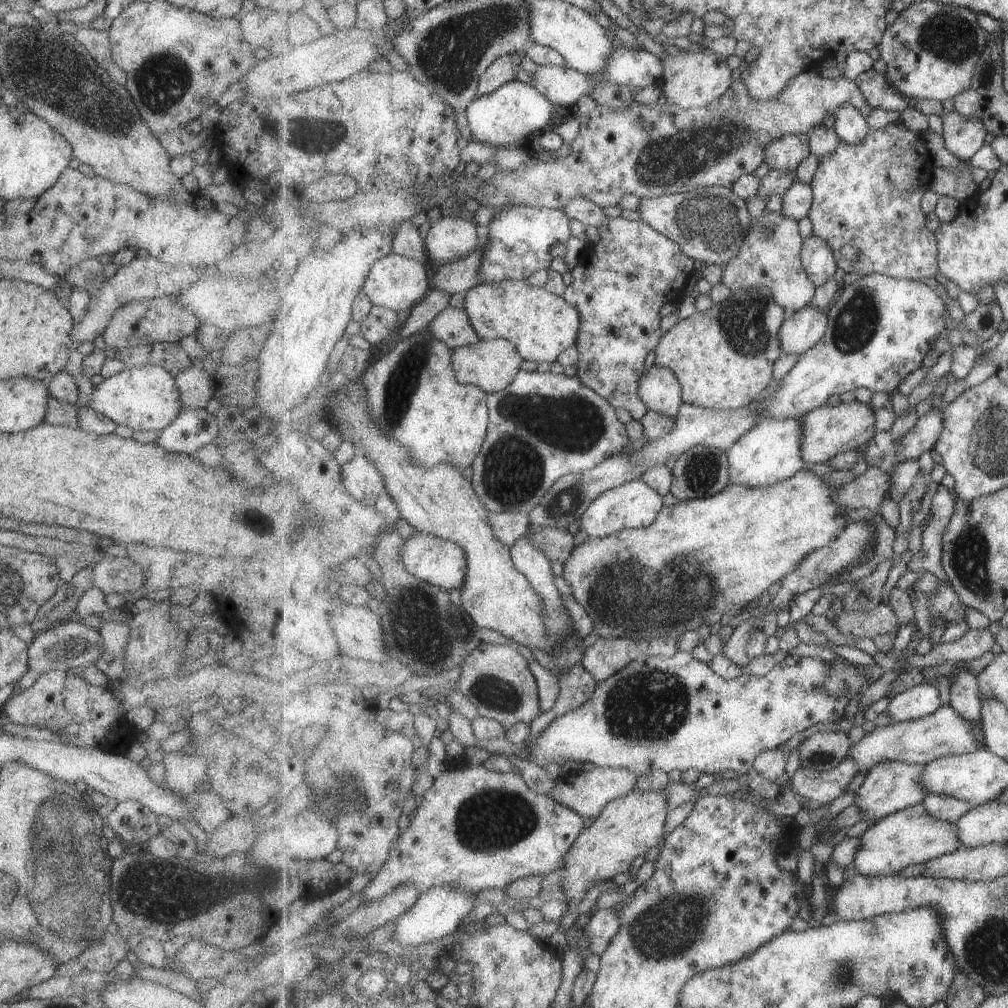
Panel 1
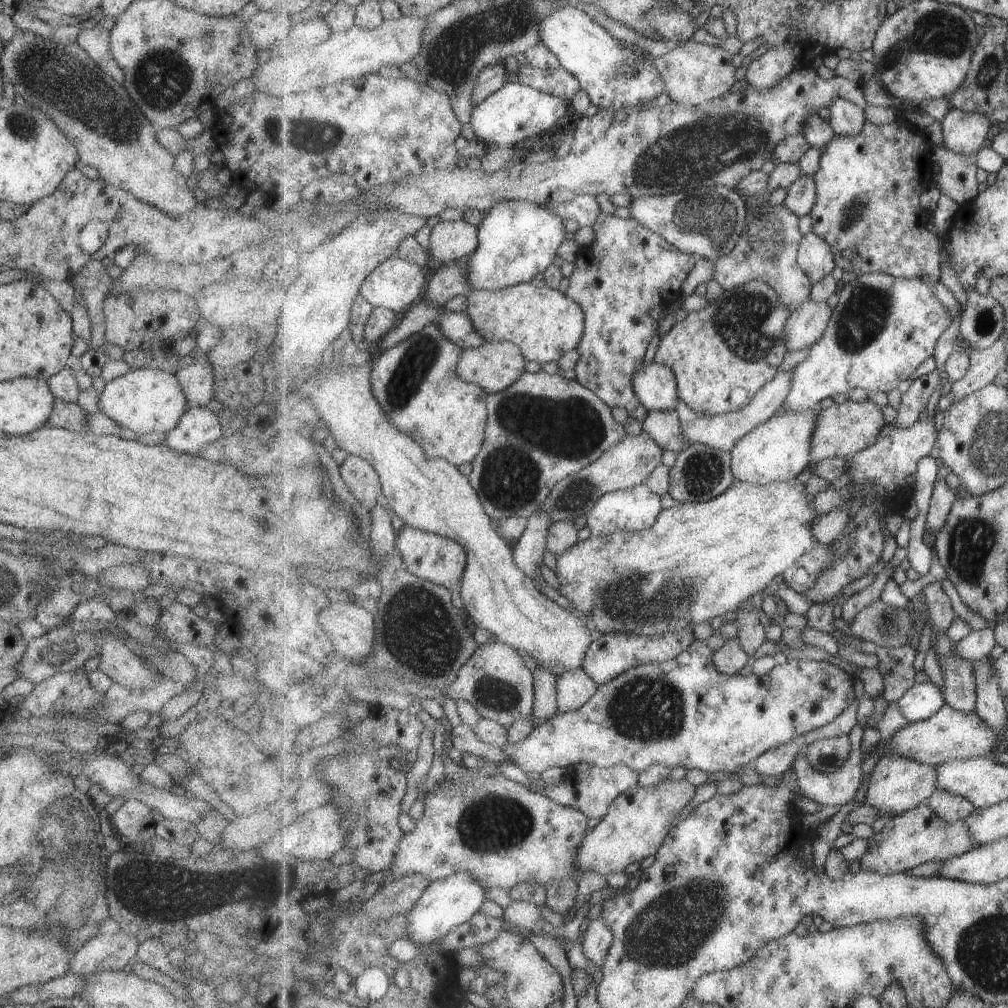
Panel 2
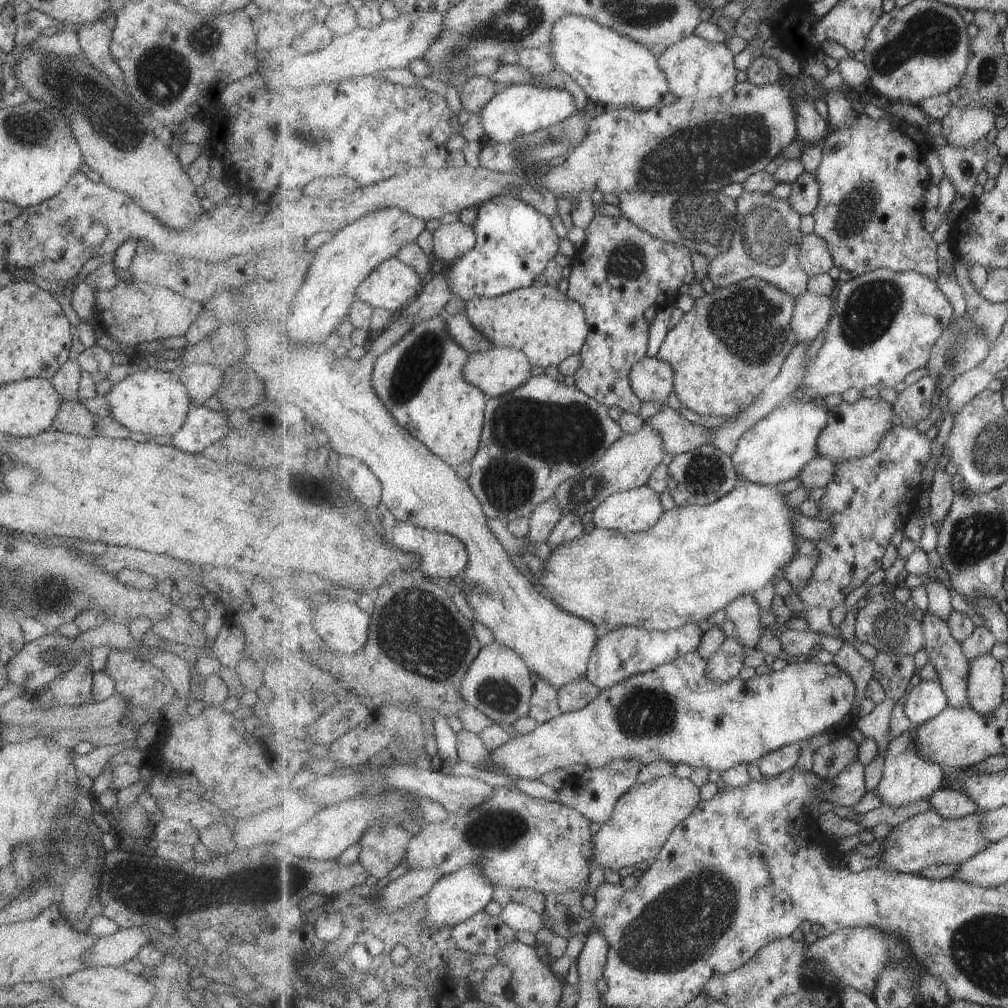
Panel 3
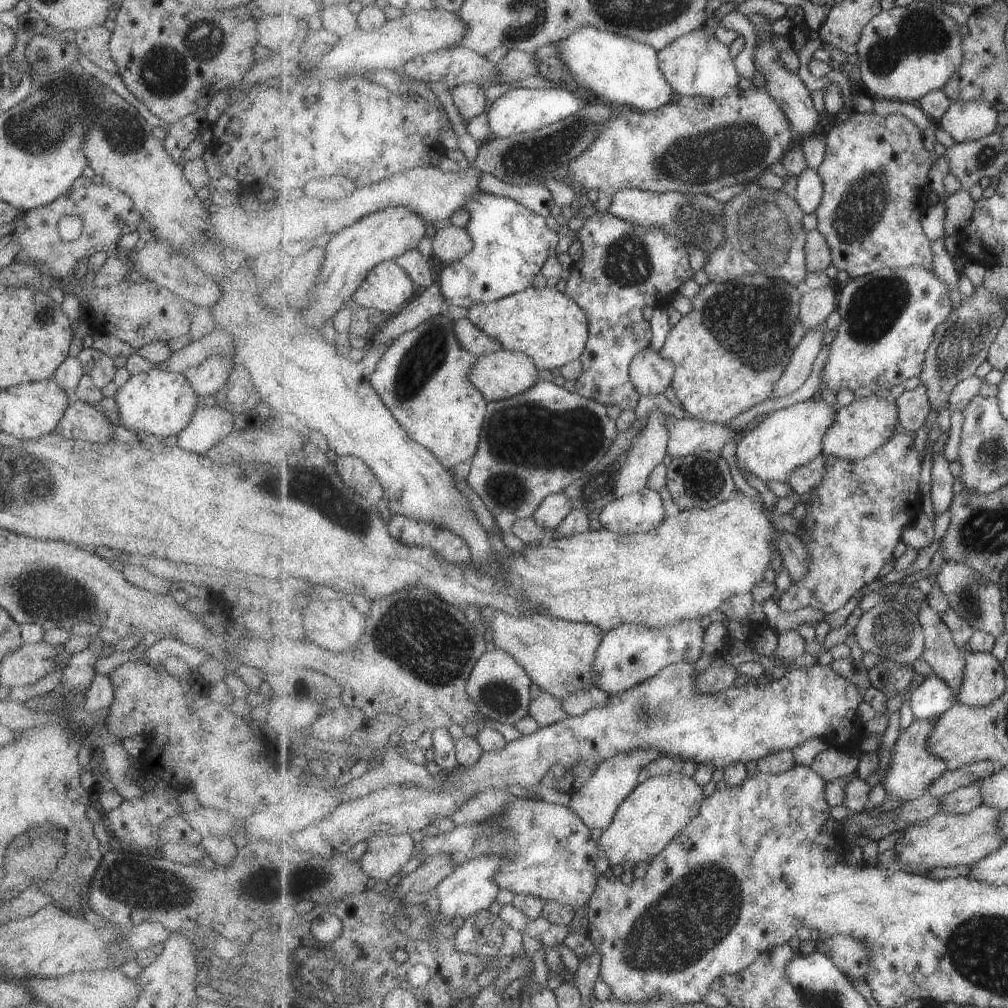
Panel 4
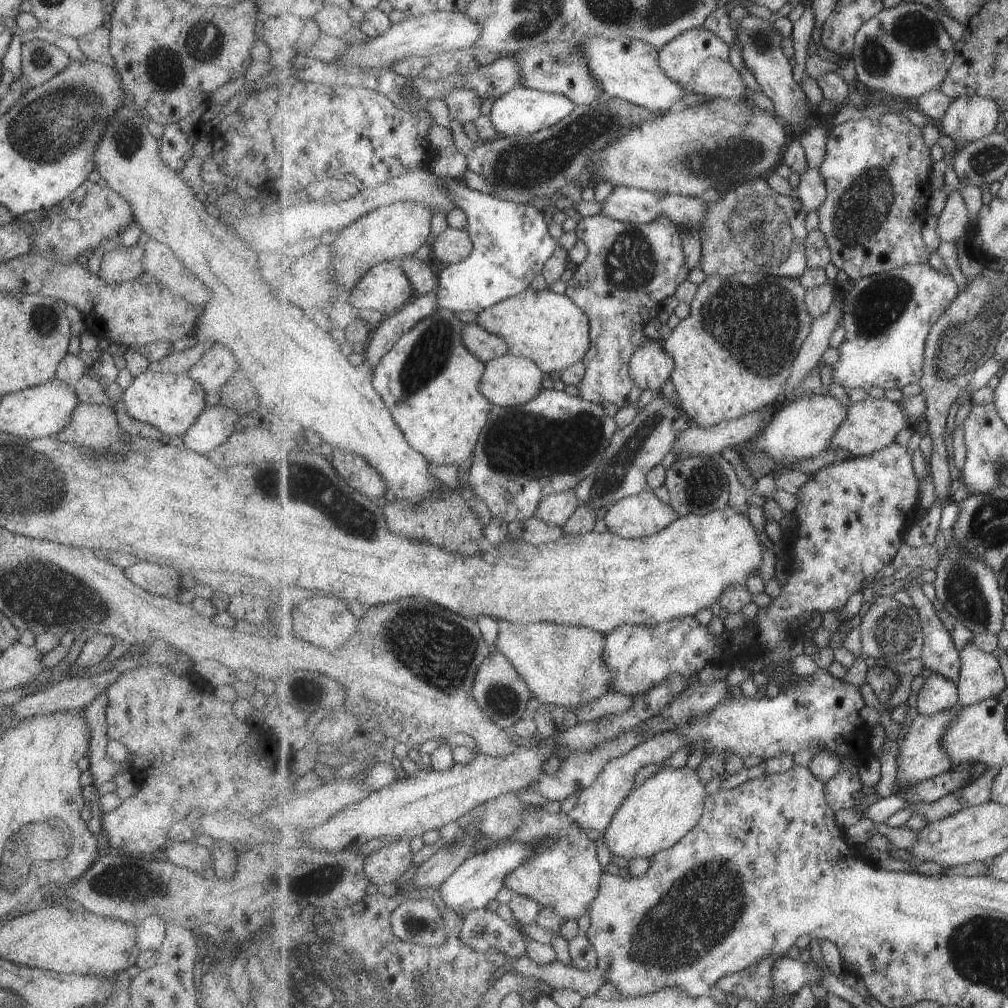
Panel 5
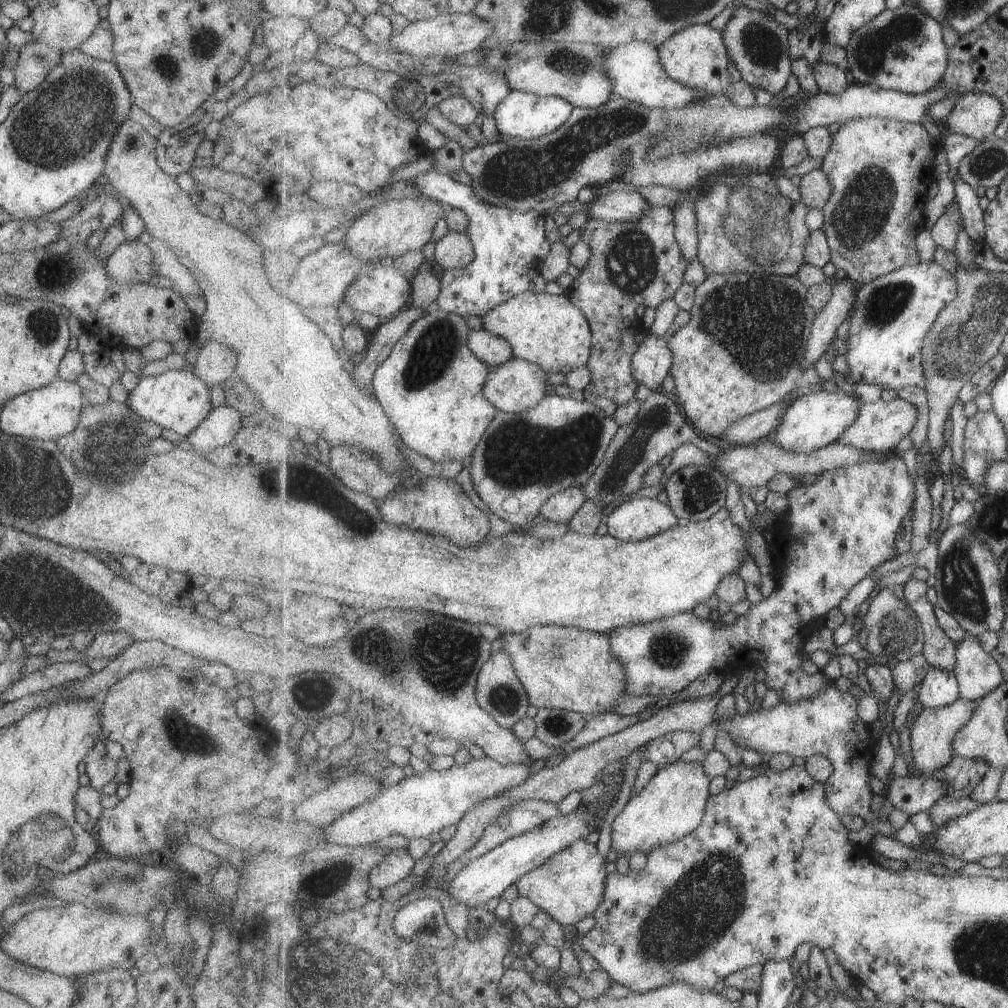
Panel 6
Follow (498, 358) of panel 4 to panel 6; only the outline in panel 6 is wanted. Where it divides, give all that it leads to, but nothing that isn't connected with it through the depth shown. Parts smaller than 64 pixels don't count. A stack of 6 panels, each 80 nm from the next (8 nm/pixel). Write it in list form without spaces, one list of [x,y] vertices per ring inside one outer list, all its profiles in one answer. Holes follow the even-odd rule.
[[[511,358],[505,364],[491,367],[483,393],[494,406],[507,413],[523,413],[537,407],[547,395],[546,371],[526,359]]]

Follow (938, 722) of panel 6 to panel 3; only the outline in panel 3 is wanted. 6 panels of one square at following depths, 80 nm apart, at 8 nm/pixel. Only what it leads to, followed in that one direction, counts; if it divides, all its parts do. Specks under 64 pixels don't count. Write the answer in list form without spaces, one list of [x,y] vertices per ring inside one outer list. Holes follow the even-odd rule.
[[[912,724],[908,730],[890,741],[883,765],[883,775],[875,788],[875,793],[883,804],[887,803],[892,807],[905,806],[909,802],[931,798],[937,790],[943,788],[947,771],[939,763],[923,758],[912,741],[912,737],[918,736],[919,726],[921,725]]]

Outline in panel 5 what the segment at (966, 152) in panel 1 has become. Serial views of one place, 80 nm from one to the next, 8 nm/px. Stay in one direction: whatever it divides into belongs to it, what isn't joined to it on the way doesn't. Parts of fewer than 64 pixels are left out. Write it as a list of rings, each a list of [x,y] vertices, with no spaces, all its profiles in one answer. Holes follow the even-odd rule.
[[[963,96],[953,101],[941,121],[943,132],[958,143],[970,143],[995,133],[999,106],[991,98]]]

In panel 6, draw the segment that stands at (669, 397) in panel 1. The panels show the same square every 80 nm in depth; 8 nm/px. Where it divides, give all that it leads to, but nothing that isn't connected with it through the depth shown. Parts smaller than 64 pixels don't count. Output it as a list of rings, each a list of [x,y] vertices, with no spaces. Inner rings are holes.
[[[644,333],[640,348],[632,358],[633,375],[638,384],[646,386],[651,392],[659,391],[674,362],[673,352],[665,338]]]

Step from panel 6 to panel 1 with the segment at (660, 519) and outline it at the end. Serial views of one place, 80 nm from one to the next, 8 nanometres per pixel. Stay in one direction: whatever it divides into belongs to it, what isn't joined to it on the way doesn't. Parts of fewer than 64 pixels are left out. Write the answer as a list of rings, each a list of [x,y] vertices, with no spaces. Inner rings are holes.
[[[637,479],[623,486],[609,489],[595,499],[580,518],[580,529],[589,537],[603,538],[625,529],[644,529],[657,520],[658,514],[665,508],[663,495],[651,488],[646,482]]]

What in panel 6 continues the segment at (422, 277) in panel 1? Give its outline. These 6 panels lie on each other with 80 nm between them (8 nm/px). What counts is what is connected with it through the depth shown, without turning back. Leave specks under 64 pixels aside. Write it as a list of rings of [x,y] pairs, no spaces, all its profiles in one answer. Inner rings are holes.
[[[383,262],[359,275],[345,294],[344,303],[352,310],[377,315],[381,321],[389,320],[412,301],[412,282],[392,262]]]

